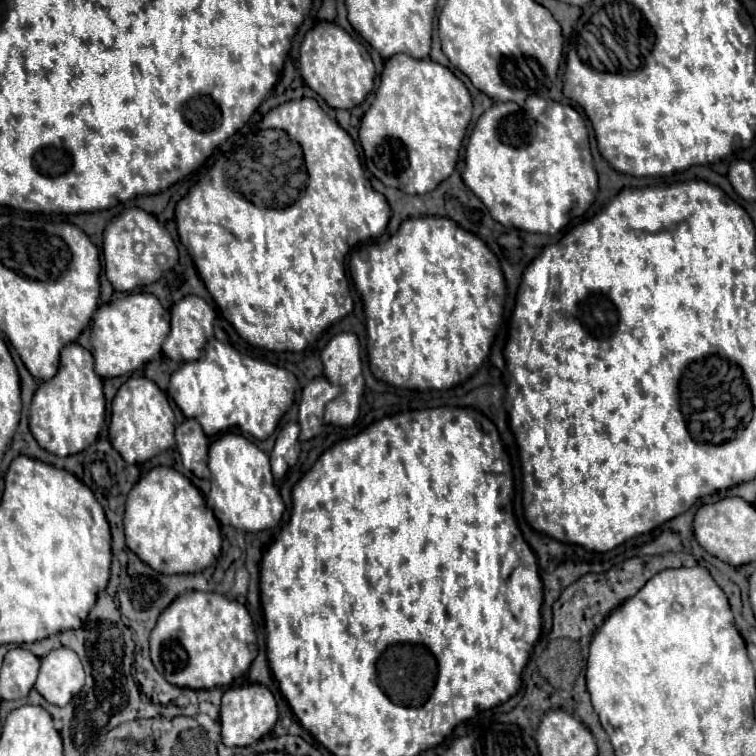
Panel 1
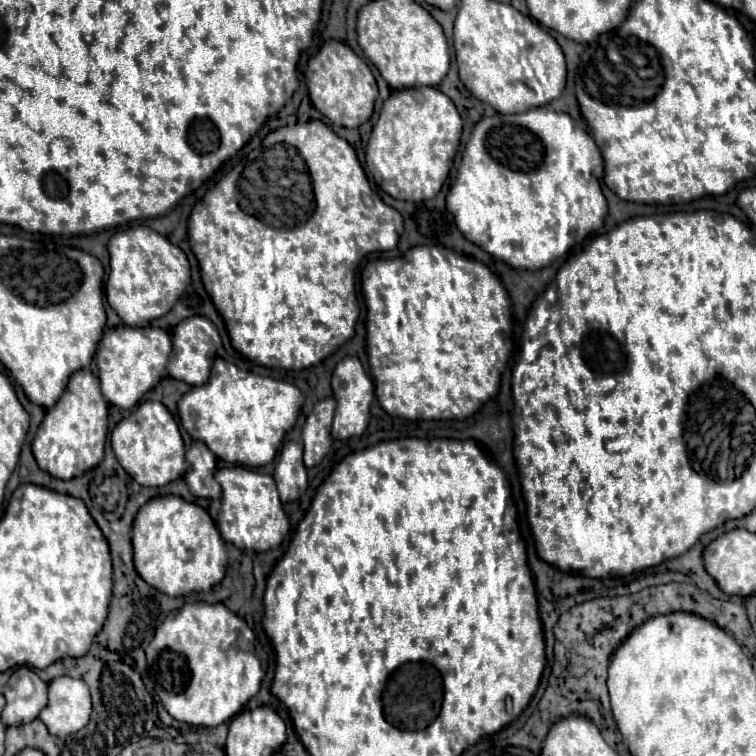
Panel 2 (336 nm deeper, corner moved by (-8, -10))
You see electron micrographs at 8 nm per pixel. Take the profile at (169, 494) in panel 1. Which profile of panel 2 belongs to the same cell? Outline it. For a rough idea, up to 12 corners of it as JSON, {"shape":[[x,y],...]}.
{"shape":[[151,498],[133,560],[169,596],[211,590],[227,554],[211,516]]}

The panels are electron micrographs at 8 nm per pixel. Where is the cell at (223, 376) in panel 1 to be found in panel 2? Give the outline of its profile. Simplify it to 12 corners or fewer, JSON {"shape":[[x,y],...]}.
{"shape":[[217,358],[179,400],[183,428],[229,462],[269,464],[297,386]]}

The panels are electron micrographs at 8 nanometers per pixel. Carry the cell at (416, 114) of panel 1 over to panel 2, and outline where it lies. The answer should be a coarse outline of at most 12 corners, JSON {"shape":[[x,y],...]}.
{"shape":[[435,86],[395,90],[365,162],[383,192],[439,194],[463,132]]}

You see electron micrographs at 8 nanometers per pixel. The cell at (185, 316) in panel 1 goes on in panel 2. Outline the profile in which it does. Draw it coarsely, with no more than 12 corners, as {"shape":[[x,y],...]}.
{"shape":[[206,317],[173,330],[169,376],[191,386],[209,380],[221,337]]}

